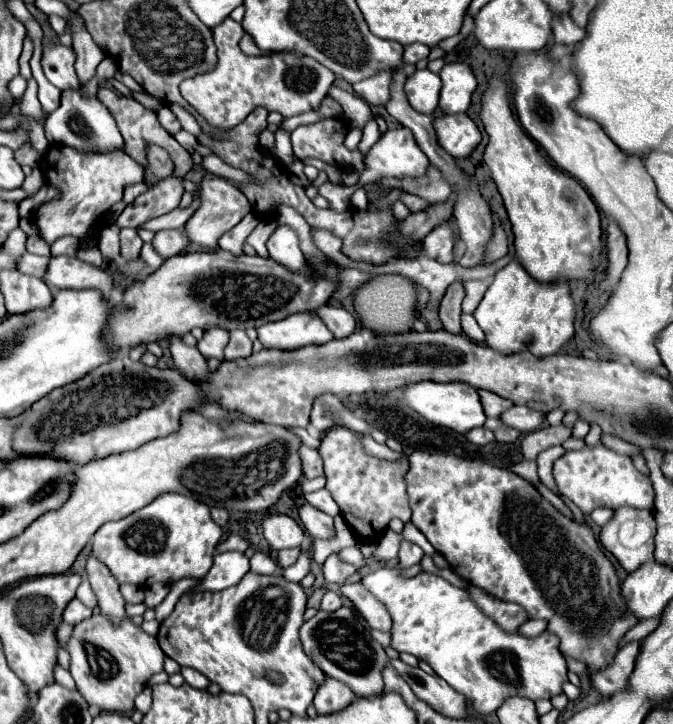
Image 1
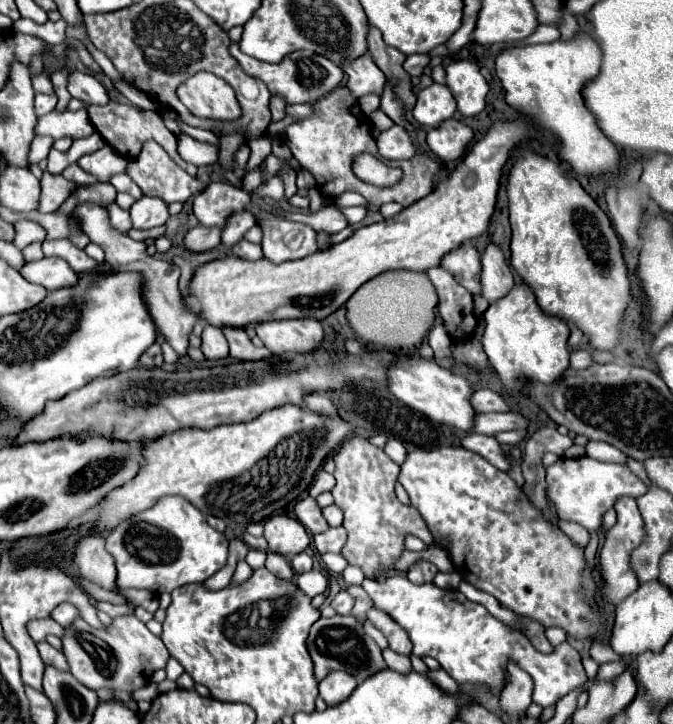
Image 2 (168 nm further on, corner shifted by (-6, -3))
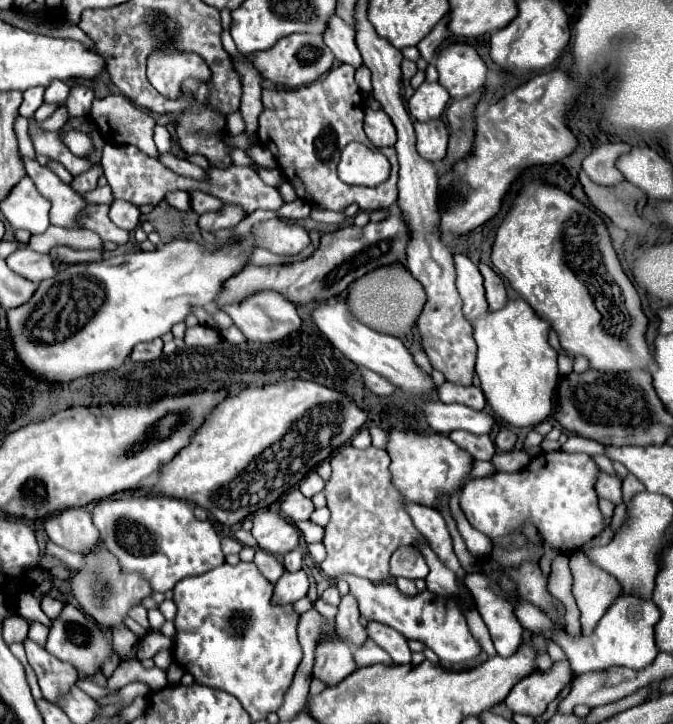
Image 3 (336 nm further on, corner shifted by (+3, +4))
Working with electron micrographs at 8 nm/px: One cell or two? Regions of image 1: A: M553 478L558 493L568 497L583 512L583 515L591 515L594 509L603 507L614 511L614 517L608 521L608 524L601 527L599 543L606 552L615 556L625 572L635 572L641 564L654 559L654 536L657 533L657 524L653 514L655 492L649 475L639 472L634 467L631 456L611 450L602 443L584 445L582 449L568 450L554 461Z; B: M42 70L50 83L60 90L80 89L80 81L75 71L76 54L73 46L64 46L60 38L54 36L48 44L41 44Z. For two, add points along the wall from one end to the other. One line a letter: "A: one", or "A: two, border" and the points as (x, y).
A: two, border (614, 511), (618, 507), (623, 506), (647, 508), (652, 511)
B: one

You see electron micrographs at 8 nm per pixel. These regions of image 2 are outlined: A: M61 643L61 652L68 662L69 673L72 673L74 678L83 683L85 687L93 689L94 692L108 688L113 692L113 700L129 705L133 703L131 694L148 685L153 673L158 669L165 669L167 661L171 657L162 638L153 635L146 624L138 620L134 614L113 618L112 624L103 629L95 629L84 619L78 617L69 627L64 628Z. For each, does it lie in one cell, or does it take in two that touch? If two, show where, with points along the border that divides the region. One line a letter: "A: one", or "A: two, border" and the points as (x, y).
A: one

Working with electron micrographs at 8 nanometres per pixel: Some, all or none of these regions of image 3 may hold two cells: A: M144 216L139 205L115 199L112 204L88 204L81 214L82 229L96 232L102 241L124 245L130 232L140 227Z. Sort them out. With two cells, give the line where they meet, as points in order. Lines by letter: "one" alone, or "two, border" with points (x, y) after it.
A: two, border (110, 205), (108, 217), (129, 232)

